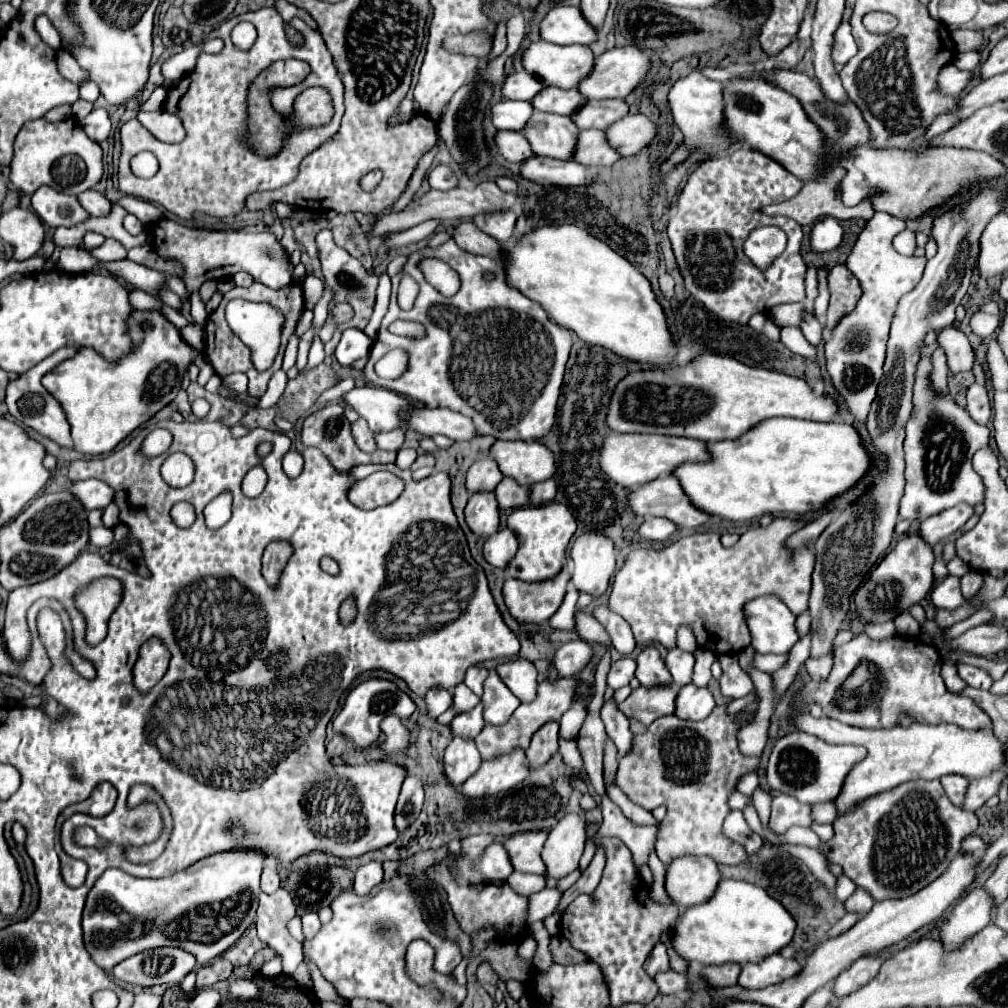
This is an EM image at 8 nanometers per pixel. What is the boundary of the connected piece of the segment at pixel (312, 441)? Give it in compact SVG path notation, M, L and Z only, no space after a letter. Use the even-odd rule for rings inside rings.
M327 404L325 408L309 414L303 422L303 430L301 430L301 440L305 446L315 446L319 448L327 460L333 464L335 470L339 472L347 472L353 466L359 464L387 464L387 462L395 462L395 452L387 452L387 450L375 450L373 454L365 454L355 446L355 440L351 438L351 426L349 420L343 416L343 406L339 404Z

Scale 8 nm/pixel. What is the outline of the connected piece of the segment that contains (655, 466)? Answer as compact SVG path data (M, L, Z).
M611 432L599 456L599 466L617 484L635 490L655 478L665 478L677 466L685 462L709 462L711 454L707 442L681 436L659 436L659 434L619 434Z

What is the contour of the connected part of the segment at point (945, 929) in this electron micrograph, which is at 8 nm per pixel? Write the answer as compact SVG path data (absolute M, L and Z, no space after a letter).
M975 888L953 906L949 918L941 926L939 940L945 952L953 952L987 924L991 924L991 900L983 894L983 888Z

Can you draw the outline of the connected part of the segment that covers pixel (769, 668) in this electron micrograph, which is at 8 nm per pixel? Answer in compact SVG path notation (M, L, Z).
M757 654L753 656L753 668L763 670L763 672L775 672L777 668L781 668L785 664L787 656L777 656L777 654Z

